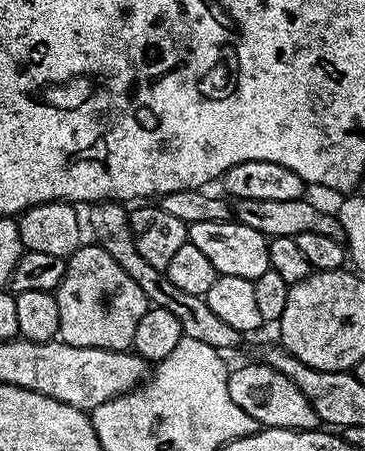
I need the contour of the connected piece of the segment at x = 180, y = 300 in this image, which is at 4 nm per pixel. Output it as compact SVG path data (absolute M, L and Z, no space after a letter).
M99 201L92 204L90 209L87 225L88 228L90 225L93 231L92 238L96 244L101 245L103 251L107 251L107 255L111 255L111 259L115 259L115 263L119 263L119 267L123 267L127 275L131 275L131 279L135 279L135 283L143 290L143 295L147 295L150 306L168 311L175 315L175 319L179 319L179 327L184 336L199 339L199 343L207 343L207 347L215 347L218 351L233 349L243 341L242 333L235 331L235 327L223 323L223 319L219 319L219 315L215 315L215 311L207 307L204 297L187 295L187 291L182 291L175 287L175 283L171 283L164 271L151 267L151 263L147 263L143 255L139 255L139 247L135 243L129 222L130 210L122 202Z

